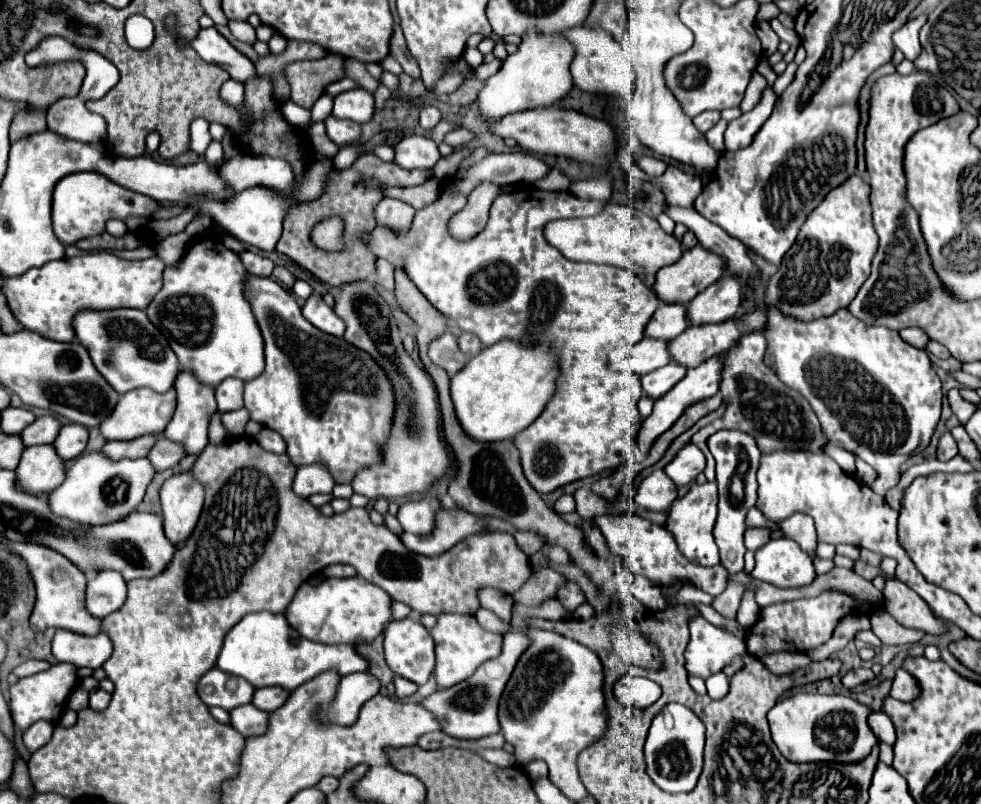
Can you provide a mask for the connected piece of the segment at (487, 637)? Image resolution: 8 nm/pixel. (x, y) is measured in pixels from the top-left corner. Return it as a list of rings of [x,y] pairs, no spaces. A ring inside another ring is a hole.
[[[440,614],[438,624],[430,630],[434,644],[436,644],[436,668],[434,676],[438,682],[438,688],[450,688],[452,684],[462,682],[464,678],[472,676],[474,670],[500,654],[502,648],[502,636],[494,632],[486,632],[478,626],[474,616],[460,616],[460,614]]]

